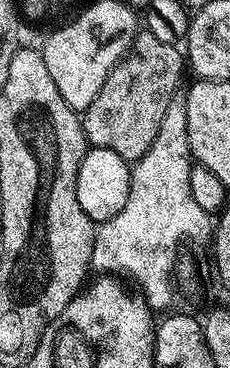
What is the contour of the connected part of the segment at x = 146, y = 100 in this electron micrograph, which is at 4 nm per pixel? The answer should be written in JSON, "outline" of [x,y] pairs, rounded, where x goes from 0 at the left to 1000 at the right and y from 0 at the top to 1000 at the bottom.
{"outline":[[[609,82],[570,133],[474,198],[439,253],[404,264],[374,302],[357,304],[361,370],[396,399],[491,405],[509,427],[557,438],[613,429],[665,394],[683,351],[700,351],[700,318],[765,266],[778,212],[804,204],[804,149],[757,117],[683,111],[665,90]]]}

